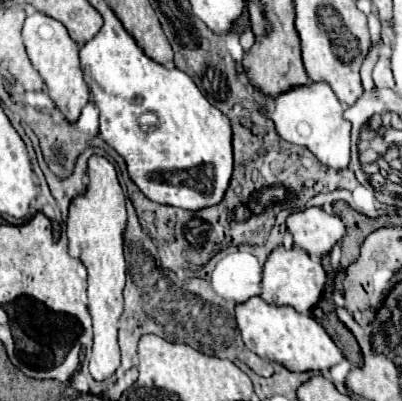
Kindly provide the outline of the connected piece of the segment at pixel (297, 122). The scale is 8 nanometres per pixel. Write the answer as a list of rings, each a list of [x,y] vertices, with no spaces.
[[[309,82],[307,86],[293,88],[277,98],[269,98],[269,96],[261,94],[259,90],[255,90],[255,98],[265,108],[265,114],[269,118],[273,118],[275,128],[283,140],[297,144],[297,146],[305,146],[307,150],[311,150],[317,156],[317,160],[321,164],[325,164],[333,170],[345,170],[349,166],[351,124],[343,118],[343,112],[345,112],[343,104],[335,98],[335,92],[327,84]]]

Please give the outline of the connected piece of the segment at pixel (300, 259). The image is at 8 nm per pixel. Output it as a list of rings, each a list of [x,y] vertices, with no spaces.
[[[283,246],[275,248],[265,266],[263,266],[263,280],[261,280],[261,298],[267,304],[275,304],[275,306],[291,306],[297,312],[309,312],[317,302],[319,296],[323,292],[325,286],[325,270],[323,266],[311,258],[309,254],[305,254],[301,248],[291,248],[285,250]]]

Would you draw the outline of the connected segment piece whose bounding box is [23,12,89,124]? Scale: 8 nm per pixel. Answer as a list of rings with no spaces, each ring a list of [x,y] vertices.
[[[33,12],[27,16],[23,26],[23,40],[29,54],[31,64],[41,74],[51,100],[59,108],[59,112],[67,118],[67,122],[75,124],[83,106],[89,102],[89,88],[83,80],[81,68],[79,68],[79,46],[75,40],[71,40],[67,28],[57,22],[55,18],[49,18],[41,12]]]

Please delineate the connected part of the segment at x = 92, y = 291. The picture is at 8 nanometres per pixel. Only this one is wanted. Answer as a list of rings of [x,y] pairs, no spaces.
[[[91,156],[89,160],[89,186],[87,192],[71,202],[67,218],[69,254],[87,268],[87,296],[89,314],[93,318],[93,356],[89,362],[91,376],[97,382],[107,380],[119,368],[119,344],[117,344],[117,320],[123,314],[123,286],[125,286],[125,256],[123,234],[127,228],[125,196],[119,186],[115,168],[103,156]]]

